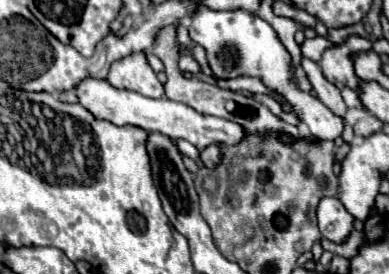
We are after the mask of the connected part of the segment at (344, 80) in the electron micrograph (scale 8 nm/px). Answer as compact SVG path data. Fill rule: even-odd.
M350 37L346 43L340 43L332 49L326 49L322 53L320 59L320 69L324 73L324 77L336 85L338 89L350 87L354 91L360 91L360 79L356 77L350 53L358 53L358 51L366 51L370 49L372 43L368 39L362 37Z

